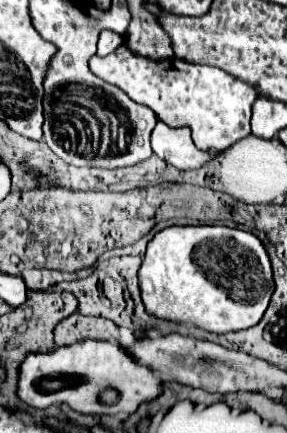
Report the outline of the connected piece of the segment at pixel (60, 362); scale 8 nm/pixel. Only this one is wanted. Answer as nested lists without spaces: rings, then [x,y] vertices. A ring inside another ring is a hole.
[[[85,339],[75,345],[57,347],[45,355],[27,355],[19,375],[19,397],[31,407],[47,409],[49,405],[67,403],[79,413],[91,415],[113,415],[113,413],[135,413],[141,403],[153,401],[161,395],[163,381],[149,367],[141,365],[131,357],[119,343]],[[115,389],[119,399],[113,405],[103,405],[99,393]]]

